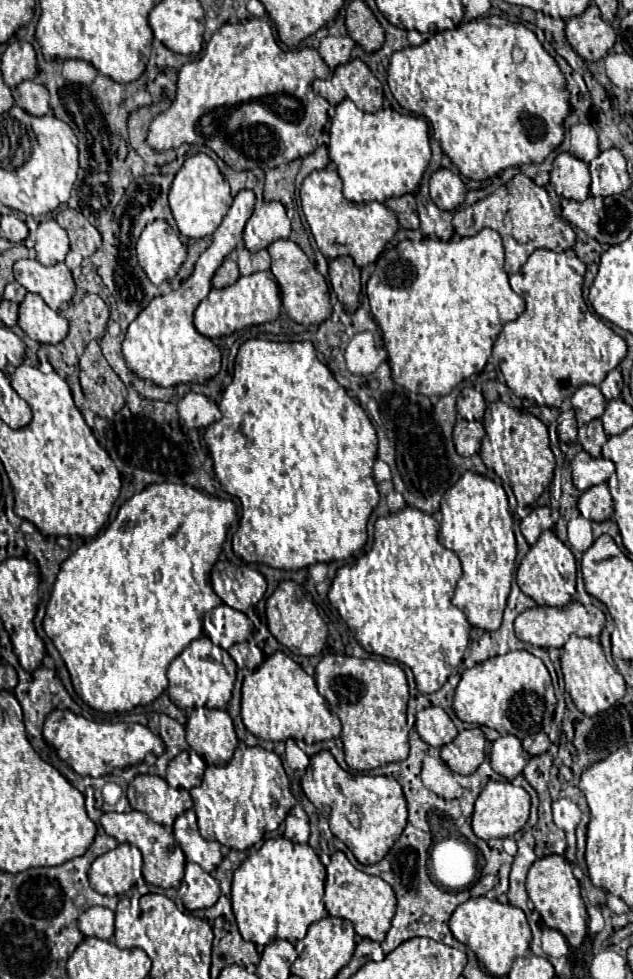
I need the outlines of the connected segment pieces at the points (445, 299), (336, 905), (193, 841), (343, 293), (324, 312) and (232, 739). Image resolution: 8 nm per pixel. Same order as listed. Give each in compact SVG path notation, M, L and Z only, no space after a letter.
M484 228L476 236L460 238L458 242L442 242L438 238L400 242L376 260L376 268L366 285L366 295L370 312L382 330L392 380L422 396L446 396L468 376L482 372L502 326L516 320L526 308L524 300L512 292L508 284L508 274L504 272L504 246L500 234L492 228Z
M336 852L330 858L326 874L326 892L324 892L324 904L330 916L350 920L356 934L362 938L370 938L374 942L382 942L386 938L386 932L390 930L390 922L396 910L396 898L392 888L378 876L364 874L356 870L344 852Z
M192 810L180 814L173 825L173 834L180 844L186 860L200 864L206 872L212 872L222 862L222 852L218 842L208 842L200 836L196 816Z
M340 256L330 260L328 274L332 290L336 292L344 310L354 312L358 308L358 294L360 294L360 268L354 264L350 256Z
M278 240L268 246L268 252L272 256L272 274L280 286L282 304L290 318L294 318L298 324L310 326L310 324L322 324L330 318L332 306L328 296L328 286L322 274L316 270L316 266L308 260L308 256L300 250L298 244L292 240Z
M196 708L188 722L186 722L186 742L200 754L204 756L206 764L214 766L226 766L238 746L238 738L234 732L232 718L228 716L226 710L210 710L210 708Z

